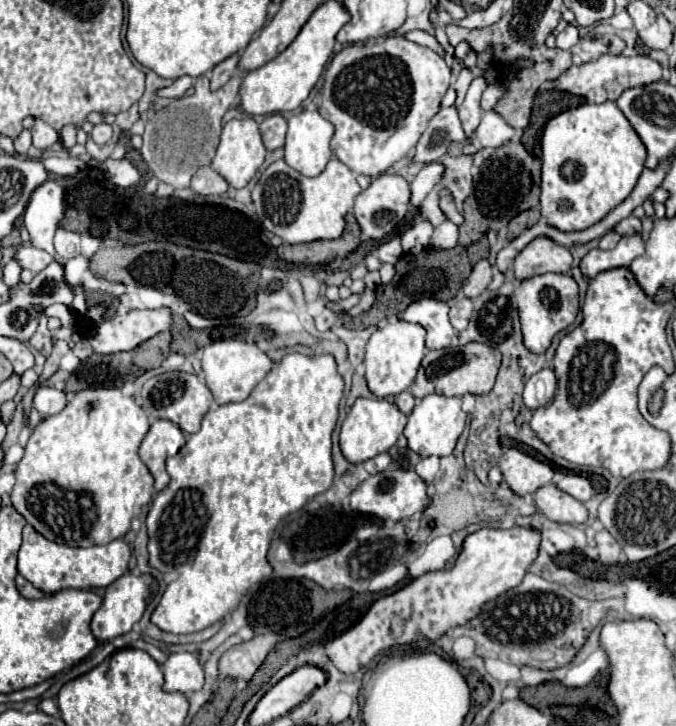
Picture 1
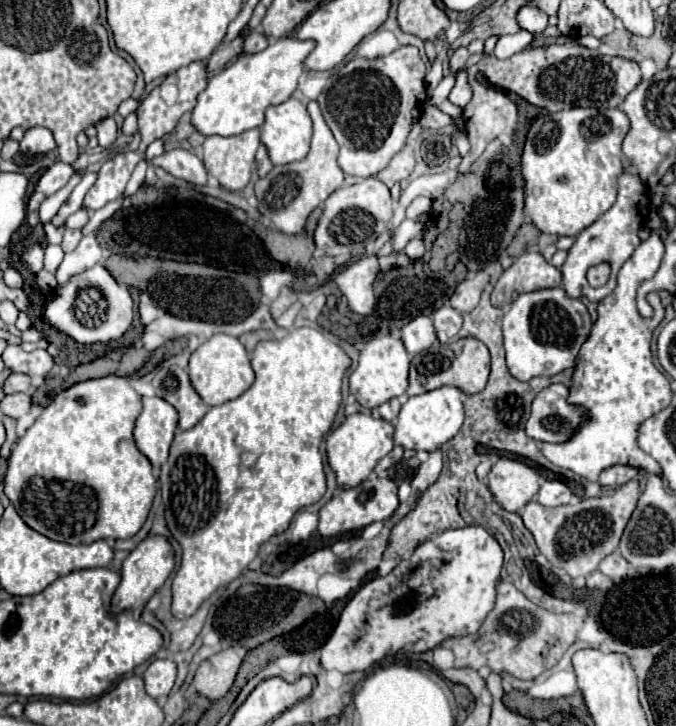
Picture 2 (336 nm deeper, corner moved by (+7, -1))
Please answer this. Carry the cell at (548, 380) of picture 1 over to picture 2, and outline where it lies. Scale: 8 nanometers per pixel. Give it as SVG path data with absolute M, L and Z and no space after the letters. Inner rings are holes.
M550 384L532 402L526 434L540 442L564 442L584 420L584 408L566 402L568 386Z

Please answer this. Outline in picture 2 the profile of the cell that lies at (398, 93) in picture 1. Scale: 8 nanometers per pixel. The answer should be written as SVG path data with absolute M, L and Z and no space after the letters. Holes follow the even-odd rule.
M400 46L380 58L352 58L346 62L334 82L318 96L326 124L338 146L338 164L352 176L376 176L404 148L414 122L426 102L426 66L416 46Z

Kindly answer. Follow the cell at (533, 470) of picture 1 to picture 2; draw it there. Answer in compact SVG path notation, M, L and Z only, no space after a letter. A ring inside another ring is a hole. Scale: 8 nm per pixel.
M500 458L488 474L488 488L504 510L516 512L538 494L538 478L538 472L524 462Z

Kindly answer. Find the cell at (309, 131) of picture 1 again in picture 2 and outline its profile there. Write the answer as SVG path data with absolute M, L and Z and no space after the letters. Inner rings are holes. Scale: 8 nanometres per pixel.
M298 98L266 110L262 142L274 164L290 164L306 158L312 138L312 120Z

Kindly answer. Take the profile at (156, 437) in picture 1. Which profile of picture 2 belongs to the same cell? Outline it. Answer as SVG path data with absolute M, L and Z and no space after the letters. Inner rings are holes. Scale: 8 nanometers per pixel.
M142 398L144 410L134 426L134 440L138 450L160 468L168 460L168 448L178 426L178 412L162 398Z

